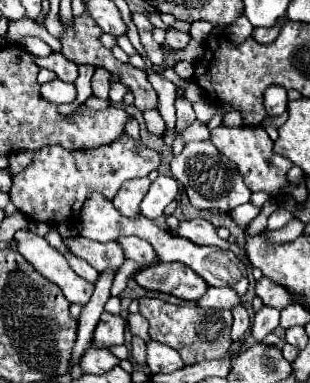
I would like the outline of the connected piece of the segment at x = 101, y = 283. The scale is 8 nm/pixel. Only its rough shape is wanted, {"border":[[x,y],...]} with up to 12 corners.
{"border":[[114,271],[98,277],[96,289],[78,319],[77,339],[70,357],[74,365],[90,347]]}

